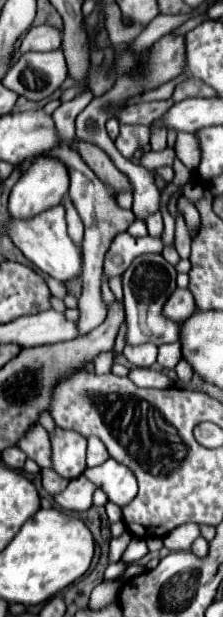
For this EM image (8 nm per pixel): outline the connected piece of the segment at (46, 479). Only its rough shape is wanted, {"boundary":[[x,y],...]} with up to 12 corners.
{"boundary":[[43,469],[43,487],[49,495],[59,495],[69,485],[51,469]]}

